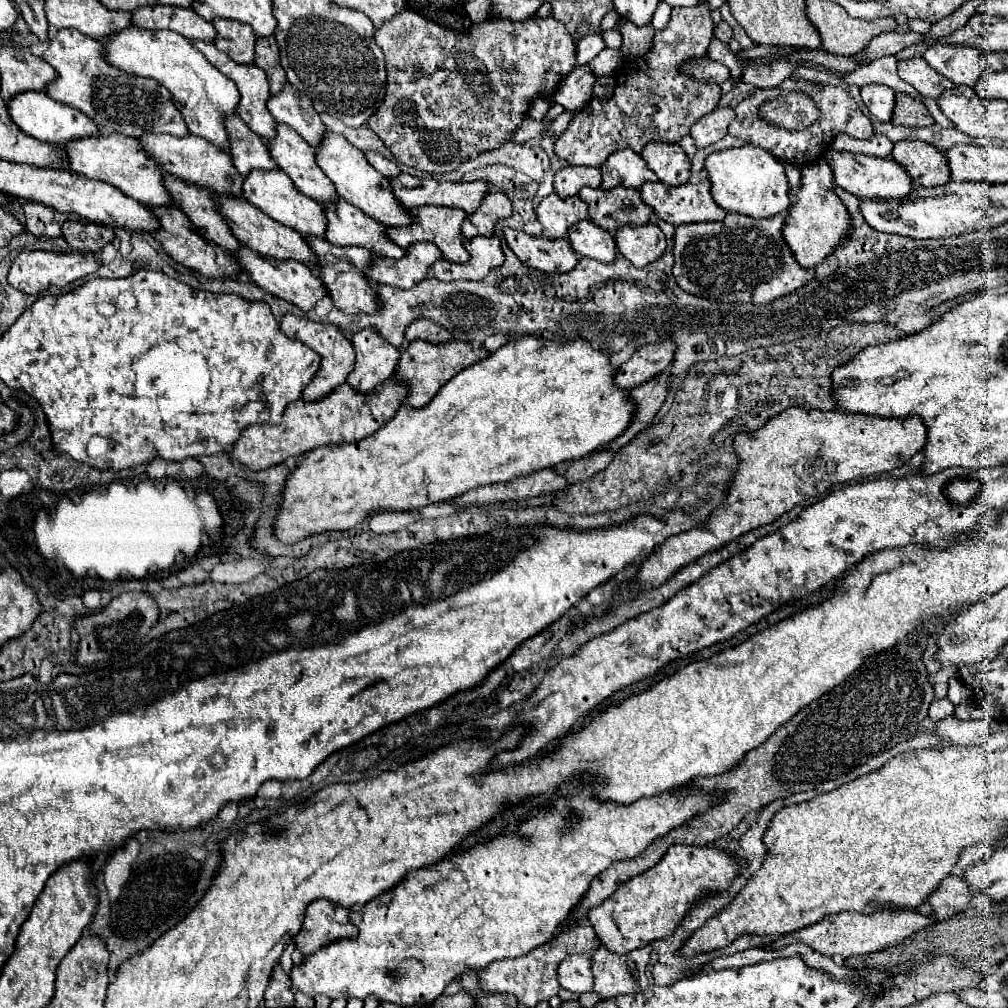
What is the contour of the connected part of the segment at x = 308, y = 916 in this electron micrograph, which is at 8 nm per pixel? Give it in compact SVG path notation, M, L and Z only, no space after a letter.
M327 899L313 901L305 911L301 931L295 937L295 943L301 947L303 955L307 957L315 953L333 939L357 937L357 927L351 923L349 913L351 909L339 907Z

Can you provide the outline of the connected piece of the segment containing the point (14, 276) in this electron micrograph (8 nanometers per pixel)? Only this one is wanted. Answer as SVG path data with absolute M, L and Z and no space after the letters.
M23 251L21 255L17 255L13 259L13 265L11 265L11 271L7 275L7 281L17 291L23 291L27 295L39 295L45 289L49 289L51 285L63 287L63 285L67 285L67 283L71 283L75 279L91 275L91 273L95 273L99 269L99 265L101 265L99 253L67 255L67 253L51 253L51 251Z

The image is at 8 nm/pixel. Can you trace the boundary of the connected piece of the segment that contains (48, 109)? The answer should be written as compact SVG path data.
M27 91L21 93L17 97L13 97L9 103L9 115L15 121L15 125L45 143L51 145L65 145L71 141L79 141L79 139L87 139L87 137L99 137L99 129L95 123L91 123L91 119L87 119L87 115L83 115L81 111L75 111L73 107L67 107L63 103L55 103L55 99L51 99L47 93L41 91Z

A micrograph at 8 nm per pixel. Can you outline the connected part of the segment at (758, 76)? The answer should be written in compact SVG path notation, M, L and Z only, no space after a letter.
M785 59L775 61L773 65L765 65L765 67L751 67L741 73L739 83L749 83L753 87L777 87L797 67L799 67L797 63L789 63Z

